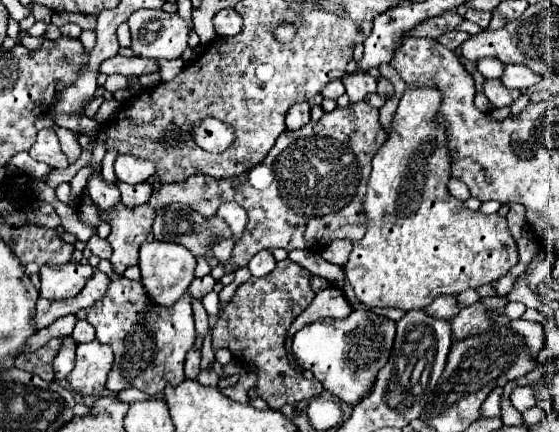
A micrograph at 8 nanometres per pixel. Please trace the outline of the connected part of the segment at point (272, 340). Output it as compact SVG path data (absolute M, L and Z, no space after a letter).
M284 259L266 277L252 277L242 283L228 305L220 305L220 321L212 331L212 347L228 347L234 357L260 367L258 393L272 407L280 409L284 403L314 399L320 395L318 379L306 379L288 361L284 351L284 335L290 323L312 303L314 291L310 289L310 275L298 263Z

